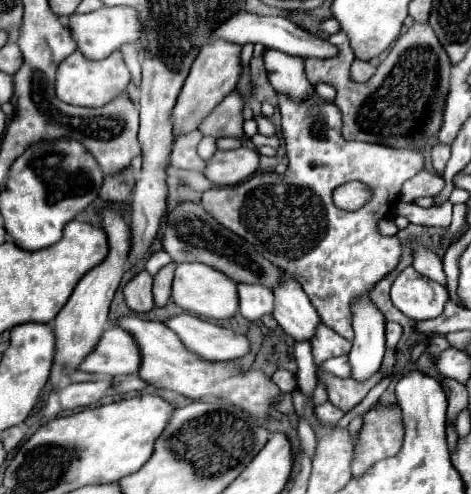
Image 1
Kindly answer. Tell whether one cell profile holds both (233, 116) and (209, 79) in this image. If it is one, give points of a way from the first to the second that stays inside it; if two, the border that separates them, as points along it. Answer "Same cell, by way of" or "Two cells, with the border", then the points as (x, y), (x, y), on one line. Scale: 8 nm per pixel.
Two cells, with the border (198, 129), (200, 121), (205, 116), (208, 116), (225, 96), (236, 90)

